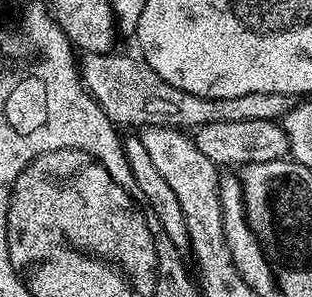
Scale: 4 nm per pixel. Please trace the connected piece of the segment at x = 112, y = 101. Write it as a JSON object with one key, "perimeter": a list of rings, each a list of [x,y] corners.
{"perimeter":[[[119,50],[109,52],[85,52],[78,57],[79,76],[87,92],[101,110],[120,129],[178,128],[194,130],[209,122],[257,122],[280,121],[293,107],[292,97],[285,94],[241,94],[237,98],[205,98],[177,90],[157,70],[153,70],[141,58],[122,56]]]}

